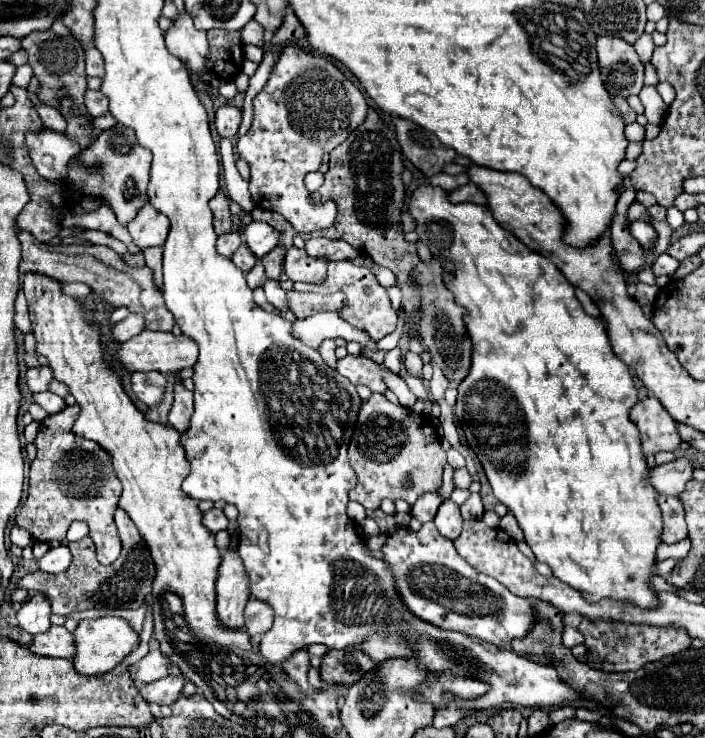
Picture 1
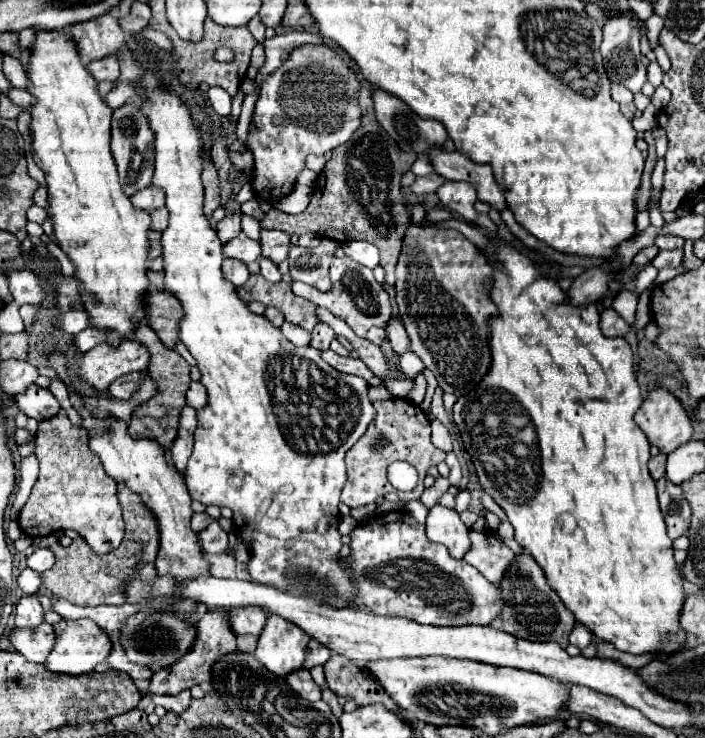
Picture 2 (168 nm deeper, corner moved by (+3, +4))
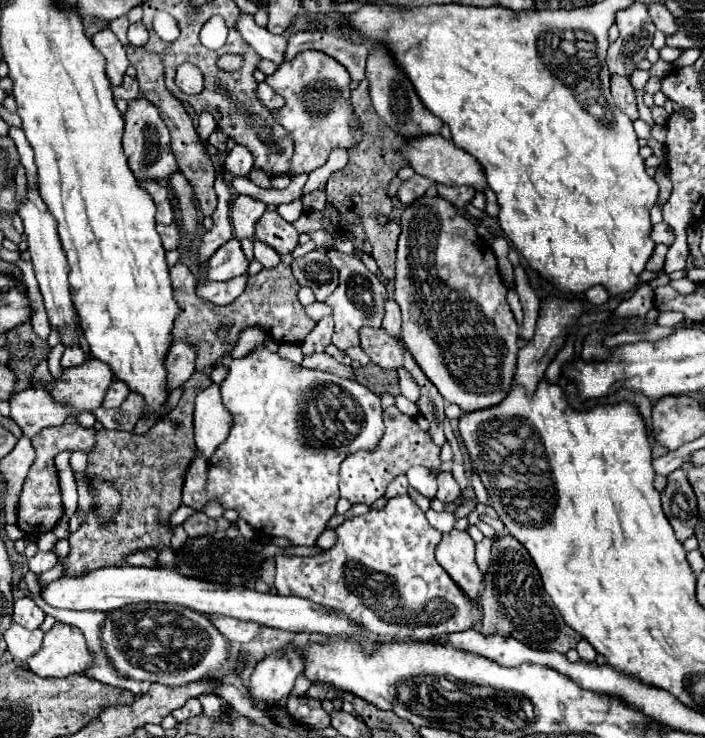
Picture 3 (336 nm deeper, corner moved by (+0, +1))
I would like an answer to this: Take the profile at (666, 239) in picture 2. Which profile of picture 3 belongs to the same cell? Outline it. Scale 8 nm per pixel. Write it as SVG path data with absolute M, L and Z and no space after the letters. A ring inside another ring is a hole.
M659 222L659 224L653 226L651 238L653 238L655 244L667 244L667 246L671 246L671 244L673 244L673 230L671 230L669 224Z

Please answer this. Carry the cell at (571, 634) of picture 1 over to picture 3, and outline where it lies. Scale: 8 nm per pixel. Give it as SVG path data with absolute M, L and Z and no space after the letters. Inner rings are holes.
M581 640L581 642L577 644L577 652L579 652L579 656L581 656L583 662L595 662L597 652L595 652L595 648L593 648L587 640Z

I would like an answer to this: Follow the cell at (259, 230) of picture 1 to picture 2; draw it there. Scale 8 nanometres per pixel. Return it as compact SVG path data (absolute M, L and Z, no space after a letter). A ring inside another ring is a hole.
M240 233L236 239L224 245L224 255L240 259L244 263L252 263L260 257L260 243L250 239L246 233Z

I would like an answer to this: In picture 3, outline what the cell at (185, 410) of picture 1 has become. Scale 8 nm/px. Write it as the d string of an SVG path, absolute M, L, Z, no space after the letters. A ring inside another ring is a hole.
M201 454L191 462L185 484L183 484L183 504L203 510L207 504L207 494L205 494L205 484L207 484L207 462L203 460Z

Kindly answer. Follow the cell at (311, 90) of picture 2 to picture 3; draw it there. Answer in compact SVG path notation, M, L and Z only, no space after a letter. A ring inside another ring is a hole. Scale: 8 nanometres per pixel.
M301 52L293 60L283 62L273 76L267 76L265 82L285 100L281 110L273 110L273 118L277 118L295 140L291 176L301 172L309 174L323 166L333 148L351 148L353 144L359 144L361 128L353 130L347 124L355 118L349 100L351 76L341 64L337 64L337 60L331 60L331 56L323 52Z

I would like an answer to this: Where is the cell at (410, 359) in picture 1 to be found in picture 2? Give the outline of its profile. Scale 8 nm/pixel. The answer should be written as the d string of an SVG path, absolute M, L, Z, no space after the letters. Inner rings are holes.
M390 319L384 329L388 333L388 339L390 339L392 349L394 349L396 355L402 355L402 353L406 353L410 349L410 337L408 337L404 325L398 319Z

